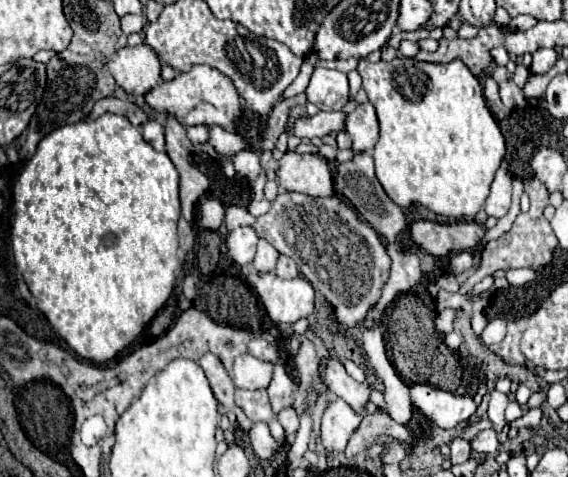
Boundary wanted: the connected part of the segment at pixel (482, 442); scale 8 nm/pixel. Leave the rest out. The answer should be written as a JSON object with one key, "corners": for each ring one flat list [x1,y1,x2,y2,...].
{"corners":[[486,429,486,431,480,431,472,441,470,441,472,449,478,453,478,455,494,455,500,447,498,443,498,435,494,429]]}

